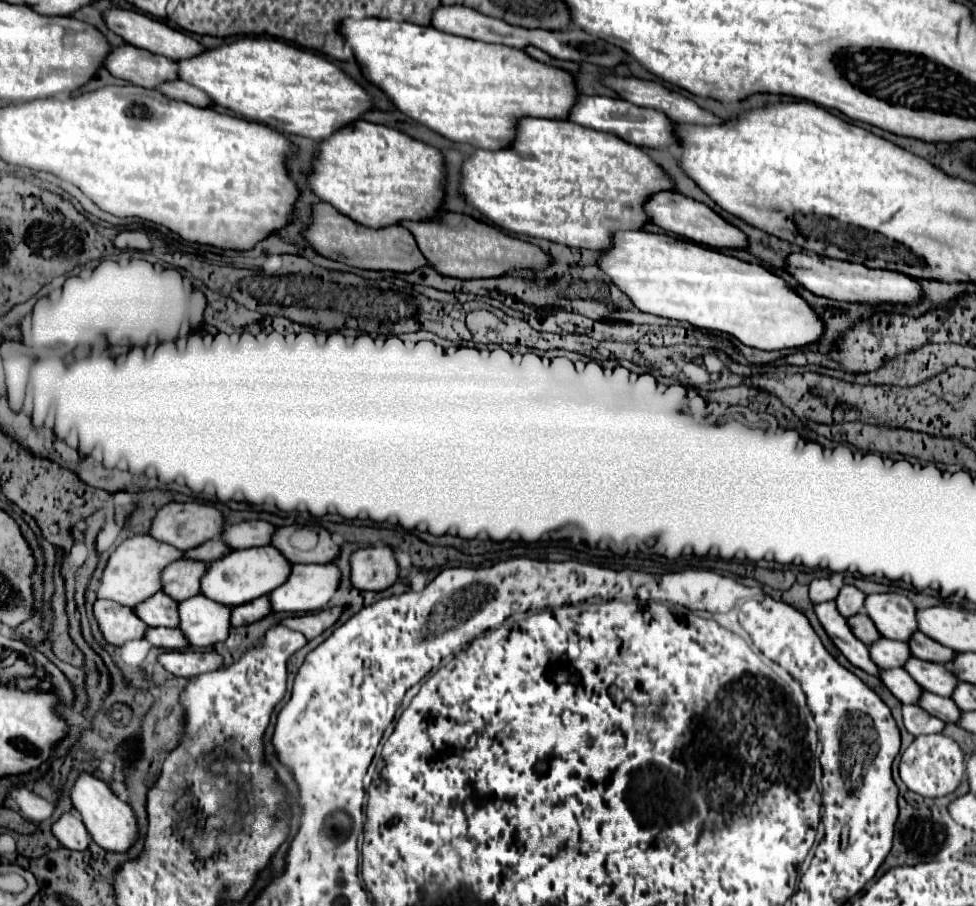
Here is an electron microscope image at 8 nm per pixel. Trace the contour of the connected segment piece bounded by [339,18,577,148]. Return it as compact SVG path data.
M343 18L339 34L345 38L369 84L379 88L405 116L453 142L465 142L475 148L503 148L503 144L511 144L511 136L515 136L515 120L519 116L563 120L567 118L571 104L575 104L577 90L569 72L533 60L517 48L475 42L435 30L433 26L381 18Z

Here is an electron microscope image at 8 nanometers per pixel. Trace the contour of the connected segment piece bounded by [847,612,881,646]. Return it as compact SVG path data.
M853 614L851 618L847 618L847 624L849 624L849 628L851 628L851 632L863 642L863 644L873 644L877 638L881 638L879 636L879 632L877 632L877 628L875 628L875 624L871 624L871 620L869 620L869 616L867 614Z

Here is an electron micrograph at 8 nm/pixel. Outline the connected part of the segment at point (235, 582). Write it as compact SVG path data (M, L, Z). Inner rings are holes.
M271 546L231 550L207 566L201 578L201 594L223 606L239 606L243 602L251 602L253 598L265 596L271 588L283 584L283 580L287 580L287 568L291 568L291 564L279 554L277 548Z

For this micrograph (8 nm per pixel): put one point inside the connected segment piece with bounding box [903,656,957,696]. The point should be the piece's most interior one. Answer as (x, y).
(936, 678)

